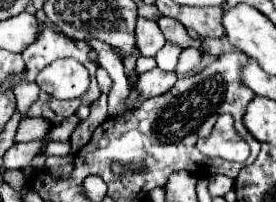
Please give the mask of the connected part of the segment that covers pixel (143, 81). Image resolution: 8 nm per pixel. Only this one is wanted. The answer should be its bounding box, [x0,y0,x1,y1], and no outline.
[137,68,175,102]

